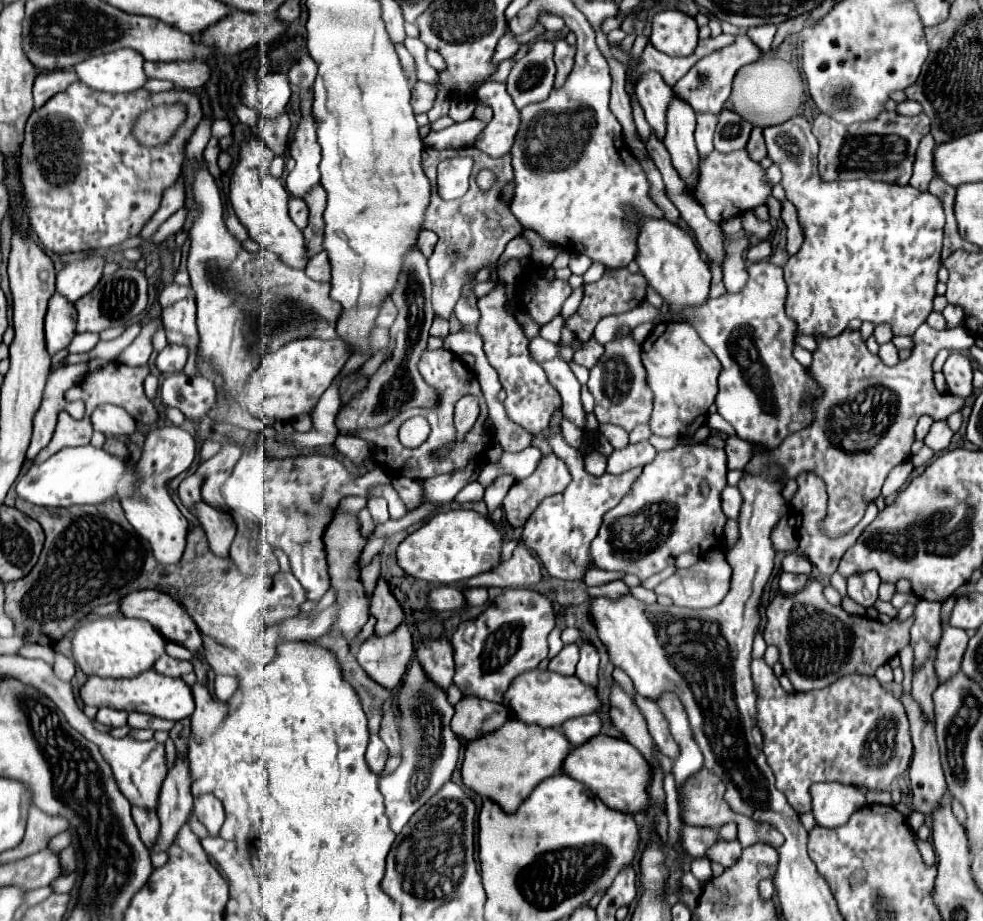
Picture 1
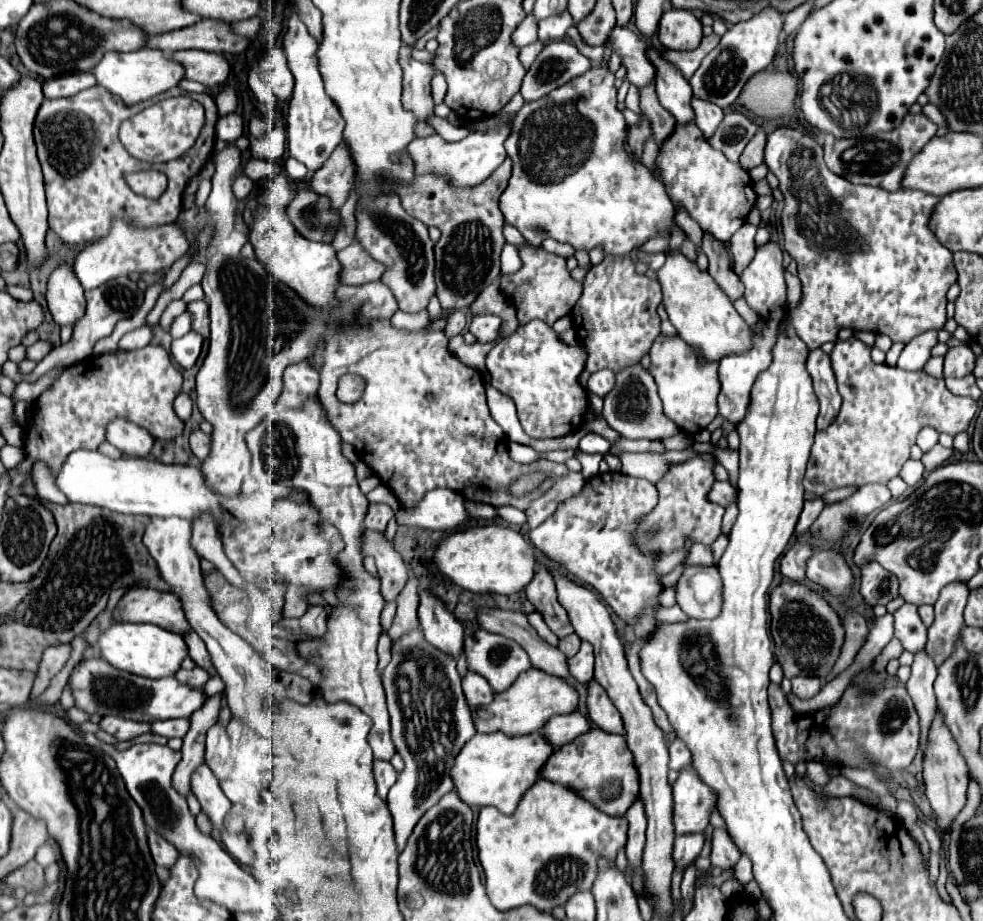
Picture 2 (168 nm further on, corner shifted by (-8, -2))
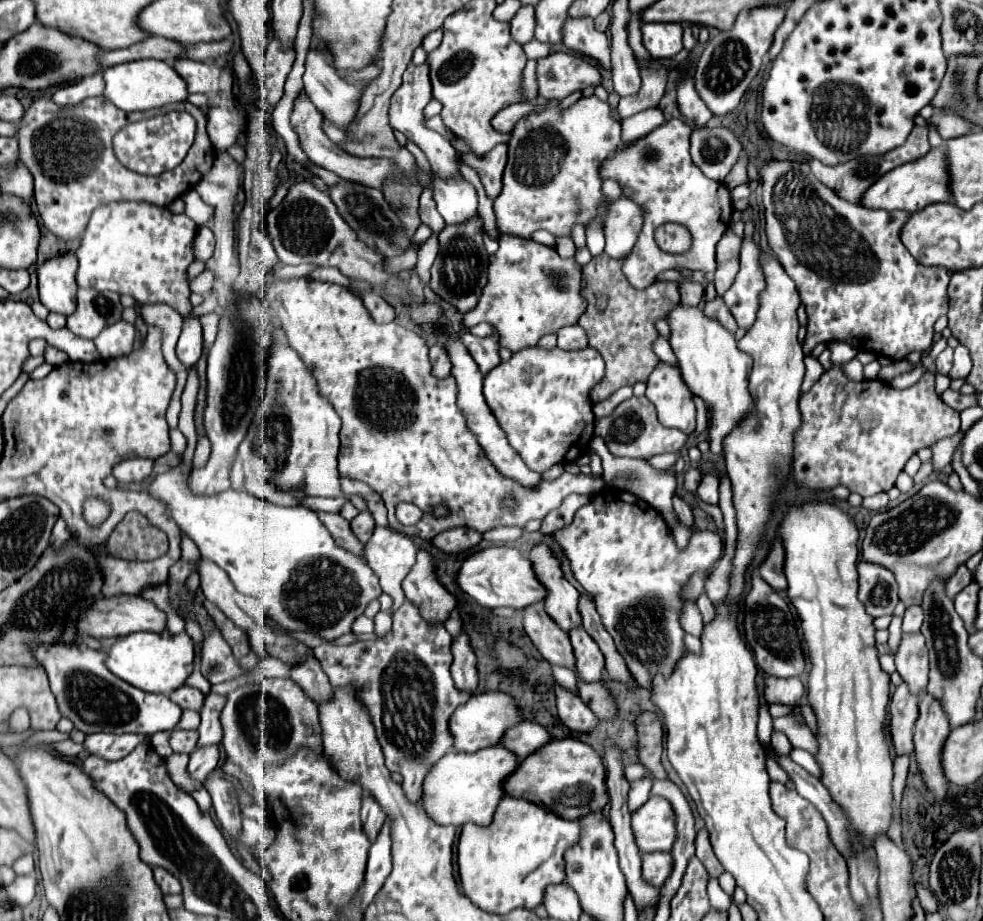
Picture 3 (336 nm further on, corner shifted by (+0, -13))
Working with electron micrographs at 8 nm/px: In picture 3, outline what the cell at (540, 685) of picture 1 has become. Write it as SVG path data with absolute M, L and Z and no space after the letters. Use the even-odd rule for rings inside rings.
M485 691L485 693L477 693L473 695L463 707L459 707L453 713L453 725L451 725L451 733L455 739L455 749L463 751L463 753L473 753L485 747L493 747L499 745L501 737L515 725L519 725L521 721L525 721L525 715L521 711L521 707L517 705L517 701L505 693L505 691Z

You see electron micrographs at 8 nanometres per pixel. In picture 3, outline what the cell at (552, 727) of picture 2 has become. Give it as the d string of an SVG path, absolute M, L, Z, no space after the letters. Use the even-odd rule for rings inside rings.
M523 721L519 723L519 727L513 727L513 731L507 731L507 735L501 739L501 745L511 747L511 751L515 751L519 759L525 759L551 741L553 735L547 727L535 721Z

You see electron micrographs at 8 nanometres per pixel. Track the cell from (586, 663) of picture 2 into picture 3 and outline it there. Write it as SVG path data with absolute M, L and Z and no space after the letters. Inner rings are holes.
M583 627L569 631L569 637L571 637L573 653L575 653L577 677L585 683L599 681L605 661L603 661L603 653L599 651L597 643L589 637L589 633Z

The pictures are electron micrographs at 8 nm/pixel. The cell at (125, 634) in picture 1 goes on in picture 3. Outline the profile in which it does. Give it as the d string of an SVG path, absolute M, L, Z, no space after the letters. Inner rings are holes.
M129 633L111 645L107 653L107 667L113 675L135 685L137 689L169 695L175 687L181 687L193 671L193 641L187 633Z

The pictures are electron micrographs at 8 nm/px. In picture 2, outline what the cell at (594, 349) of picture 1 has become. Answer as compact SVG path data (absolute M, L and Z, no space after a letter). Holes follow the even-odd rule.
M601 370L589 378L587 388L589 388L589 392L603 398L603 396L607 396L607 392L611 392L613 384L615 384L615 374L611 370Z

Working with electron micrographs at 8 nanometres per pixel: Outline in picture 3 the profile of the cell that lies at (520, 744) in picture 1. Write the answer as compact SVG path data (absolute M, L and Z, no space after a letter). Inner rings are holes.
M495 745L475 753L449 751L435 763L427 783L423 783L423 807L439 825L465 825L469 821L477 825L489 825L495 809L505 793L505 779L519 767L521 759L507 747Z

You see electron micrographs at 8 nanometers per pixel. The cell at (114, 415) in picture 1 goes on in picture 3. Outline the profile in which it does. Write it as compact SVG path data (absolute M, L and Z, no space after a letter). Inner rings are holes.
M133 457L133 459L121 459L115 467L113 467L113 475L117 477L117 481L121 483L143 483L153 469L153 461L151 459L143 459L143 457Z

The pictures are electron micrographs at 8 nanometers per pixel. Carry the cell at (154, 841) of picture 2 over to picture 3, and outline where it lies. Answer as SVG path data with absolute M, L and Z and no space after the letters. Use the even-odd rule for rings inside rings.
M153 867L153 877L163 893L181 893L179 879L175 879L175 875L165 871L163 867Z

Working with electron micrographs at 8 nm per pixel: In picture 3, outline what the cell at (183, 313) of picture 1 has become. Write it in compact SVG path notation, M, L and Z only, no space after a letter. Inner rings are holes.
M209 313L209 315L199 317L199 321L201 321L201 327L203 327L203 345L205 345L205 349L209 349L211 343L215 341L215 335L217 335L219 315L217 313Z

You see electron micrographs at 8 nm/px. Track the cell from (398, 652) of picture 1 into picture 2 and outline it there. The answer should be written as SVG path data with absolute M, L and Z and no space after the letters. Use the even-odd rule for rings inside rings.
M409 576L397 598L397 614L389 628L391 640L399 640L403 632L417 626L417 608L419 608L419 584L415 576Z

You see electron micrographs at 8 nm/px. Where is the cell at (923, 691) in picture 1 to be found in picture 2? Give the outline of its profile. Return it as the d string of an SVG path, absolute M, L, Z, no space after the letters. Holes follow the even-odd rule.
M947 584L935 602L935 622L929 626L927 654L939 666L953 650L955 636L963 628L963 608L967 604L967 584Z

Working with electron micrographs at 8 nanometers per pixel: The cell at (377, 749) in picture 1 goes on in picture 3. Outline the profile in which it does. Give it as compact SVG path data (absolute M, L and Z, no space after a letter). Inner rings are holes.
M363 793L363 807L361 807L361 821L363 821L363 827L369 835L369 839L375 841L375 835L379 833L383 821L385 821L385 813L383 813L383 807L369 795L369 793Z

